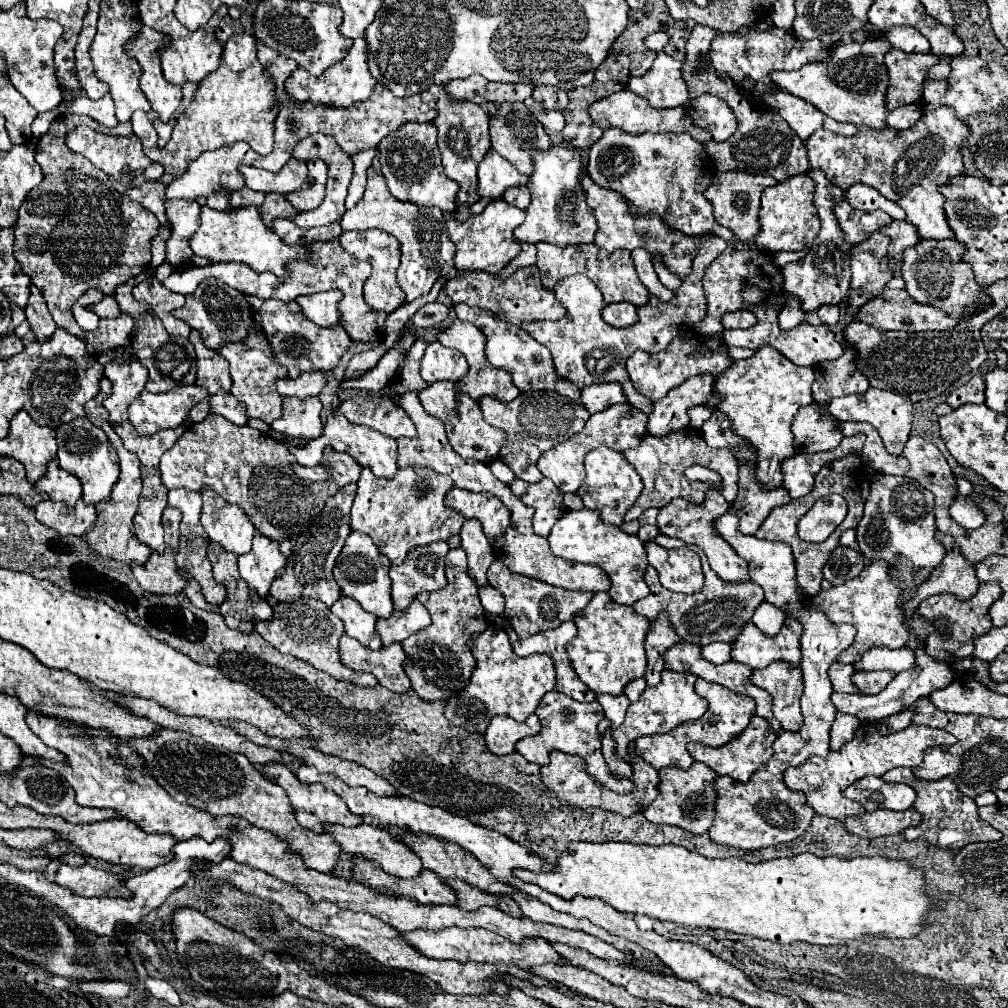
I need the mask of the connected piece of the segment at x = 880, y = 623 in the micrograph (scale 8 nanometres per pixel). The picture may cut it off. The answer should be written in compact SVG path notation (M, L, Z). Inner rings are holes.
M871 560L857 578L833 586L829 590L821 590L817 596L813 596L813 600L809 600L809 608L817 608L829 620L847 622L857 630L853 644L845 652L841 652L841 656L837 656L837 662L855 664L873 646L883 644L895 650L905 644L907 632L903 628L903 608L899 602L901 586L899 580L893 580L889 572L891 572L889 564L885 564L883 560Z

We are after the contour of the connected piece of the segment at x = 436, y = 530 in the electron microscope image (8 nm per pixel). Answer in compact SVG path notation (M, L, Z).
M363 468L361 478L357 482L359 490L351 508L351 530L367 534L377 550L391 560L391 564L401 564L407 556L407 552L415 546L425 546L437 540L449 540L461 532L463 516L451 508L445 506L445 494L453 488L453 480L449 476L441 476L429 468L405 468L395 474L395 478L377 478L369 468Z

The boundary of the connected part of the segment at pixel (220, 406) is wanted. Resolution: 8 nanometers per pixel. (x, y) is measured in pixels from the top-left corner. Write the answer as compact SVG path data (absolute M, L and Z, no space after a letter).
M217 392L217 396L211 396L211 412L225 416L233 424L247 424L245 406L237 402L231 394L225 396L225 392Z

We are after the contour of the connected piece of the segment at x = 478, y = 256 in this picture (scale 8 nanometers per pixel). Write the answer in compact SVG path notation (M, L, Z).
M493 200L485 206L485 210L465 224L459 224L457 220L447 220L447 232L449 240L453 240L457 252L455 252L455 268L479 268L489 274L497 274L503 270L519 252L521 246L513 236L513 230L525 220L525 212L517 206L505 204L505 200Z

